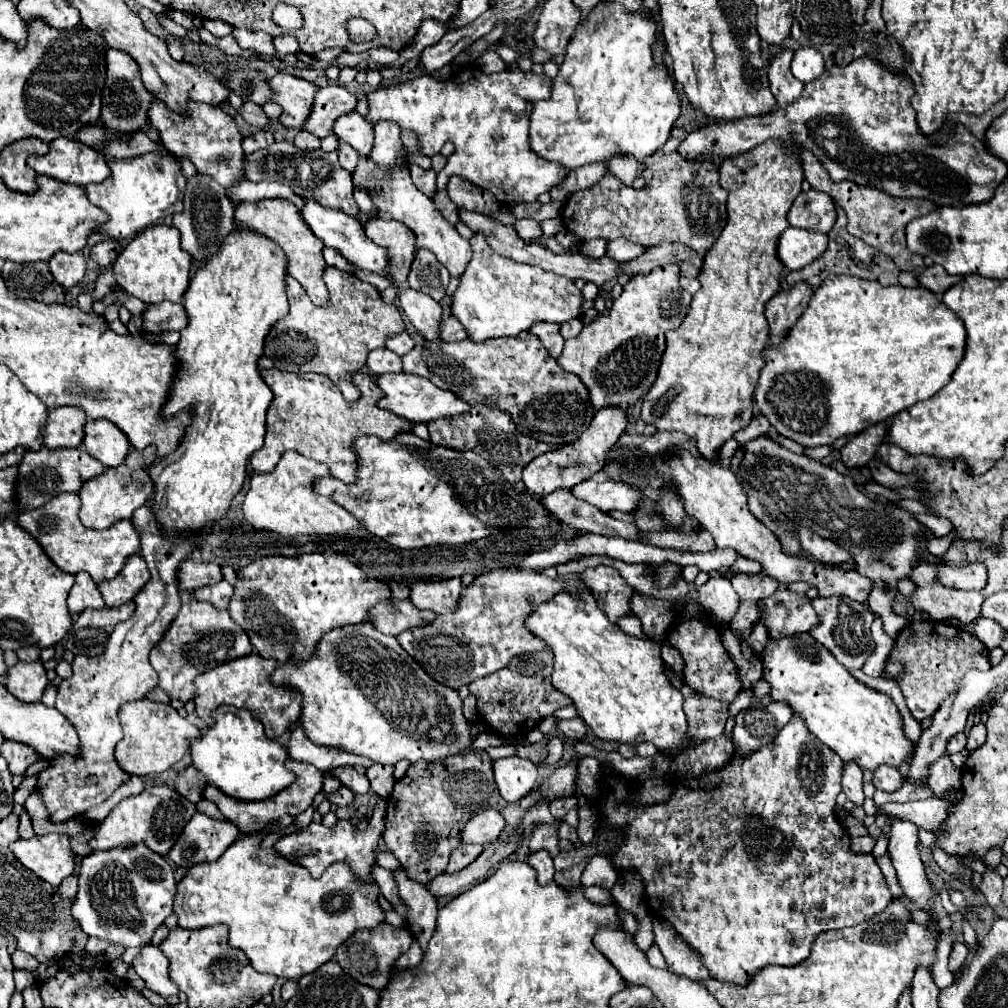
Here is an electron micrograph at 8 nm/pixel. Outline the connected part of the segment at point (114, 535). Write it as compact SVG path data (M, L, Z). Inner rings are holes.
M64 492L36 510L18 514L16 522L44 548L48 558L60 570L68 574L78 574L84 570L92 576L94 582L110 580L120 572L124 560L140 550L140 538L136 534L136 528L132 526L130 520L120 520L112 524L108 530L100 530L100 532L90 530L82 526L78 520L78 506L80 506L78 494ZM42 518L44 518L44 528L42 528Z

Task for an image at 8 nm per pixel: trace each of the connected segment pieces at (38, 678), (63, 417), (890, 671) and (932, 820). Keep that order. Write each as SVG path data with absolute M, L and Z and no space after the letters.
M40 660L34 664L18 662L6 674L6 690L12 692L20 702L40 702L46 686L48 678Z
M60 406L48 412L46 424L42 426L44 446L46 448L76 448L82 444L82 426L84 426L84 410L76 410L76 406Z
M888 658L886 664L884 664L884 670L882 670L882 676L888 678L888 680L898 682L898 680L904 676L904 672L906 672L906 668L904 668L902 662L892 662L892 660Z
M938 798L906 802L906 804L884 804L882 812L886 816L900 816L912 820L916 826L924 826L926 830L938 830L944 822L952 804L940 802Z

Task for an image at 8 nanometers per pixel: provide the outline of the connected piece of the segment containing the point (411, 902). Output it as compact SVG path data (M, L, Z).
M404 870L394 872L394 878L396 878L396 884L400 888L400 898L410 908L410 914L408 914L410 930L414 932L422 950L426 950L426 944L436 928L438 902L436 902L436 898L432 898L432 894L428 894L428 890L424 890L422 884L412 882L404 874Z

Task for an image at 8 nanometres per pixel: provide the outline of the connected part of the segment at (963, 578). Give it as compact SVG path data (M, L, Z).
M946 562L938 564L938 580L946 588L956 590L982 590L988 580L988 570L984 562L968 562L962 566L952 566Z

